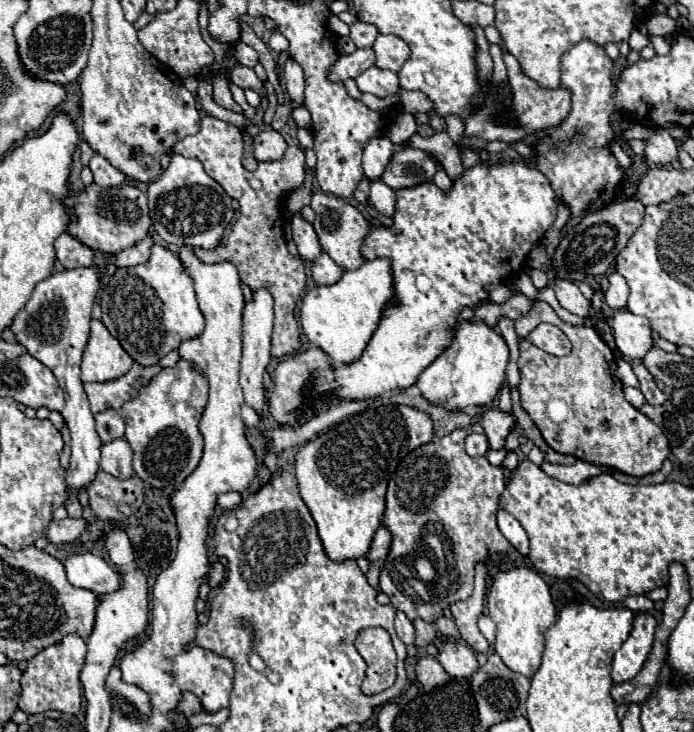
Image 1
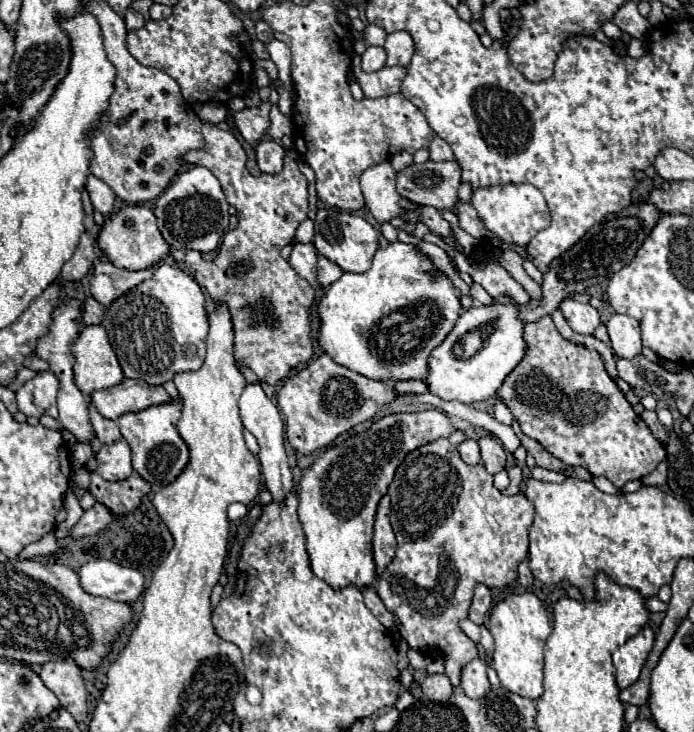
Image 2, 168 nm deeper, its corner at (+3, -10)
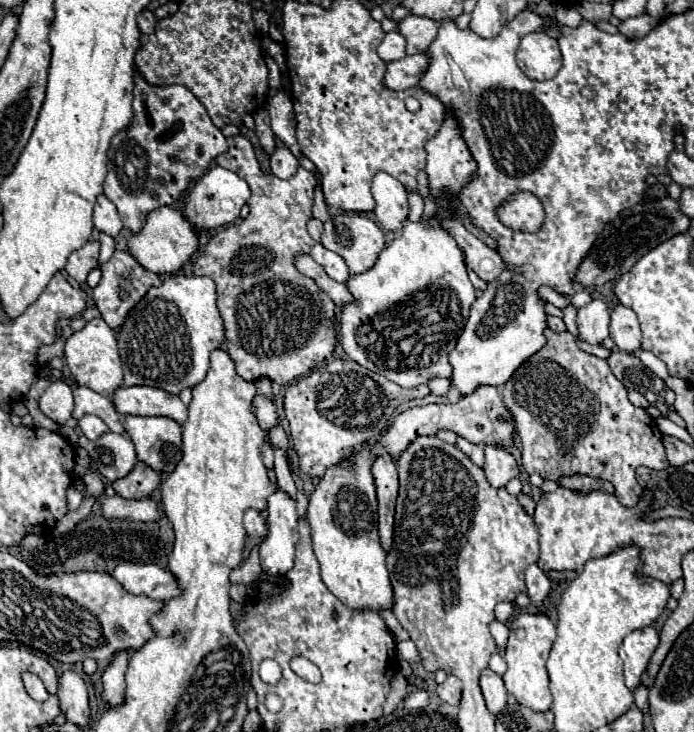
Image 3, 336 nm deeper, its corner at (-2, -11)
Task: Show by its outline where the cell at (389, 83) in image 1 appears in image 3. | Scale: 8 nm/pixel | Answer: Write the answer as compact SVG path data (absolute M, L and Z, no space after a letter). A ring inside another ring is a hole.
M415 53L415 55L407 55L399 61L391 61L387 65L387 73L385 73L385 87L395 89L395 91L415 87L415 85L419 85L421 75L427 71L427 67L429 67L427 53Z

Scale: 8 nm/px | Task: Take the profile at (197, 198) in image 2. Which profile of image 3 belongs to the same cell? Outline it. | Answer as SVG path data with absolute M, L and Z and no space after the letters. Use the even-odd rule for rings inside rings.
M213 165L201 179L195 181L193 189L185 195L179 209L187 217L187 221L197 229L215 229L219 225L229 225L239 217L241 207L247 203L251 195L249 185L233 171Z

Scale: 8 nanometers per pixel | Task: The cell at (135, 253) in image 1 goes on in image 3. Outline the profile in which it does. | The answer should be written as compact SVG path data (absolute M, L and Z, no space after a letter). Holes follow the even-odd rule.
M115 251L115 255L109 261L101 263L101 273L103 277L99 285L93 289L91 297L95 301L95 307L101 311L103 321L115 331L121 327L121 323L125 323L125 317L145 297L149 287L157 287L161 283L157 273L151 273L145 267L141 267L137 259L133 259L133 255L129 255L127 251Z

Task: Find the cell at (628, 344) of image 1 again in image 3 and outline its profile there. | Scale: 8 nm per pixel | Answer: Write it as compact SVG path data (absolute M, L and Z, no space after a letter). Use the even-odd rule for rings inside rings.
M617 303L611 311L611 323L609 323L609 337L615 341L615 345L621 351L635 353L641 347L641 329L639 321L633 309Z

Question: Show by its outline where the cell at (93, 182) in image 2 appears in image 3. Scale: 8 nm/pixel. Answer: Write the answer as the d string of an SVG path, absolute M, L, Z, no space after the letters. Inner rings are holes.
M105 195L97 197L97 205L95 205L95 211L93 211L93 225L95 225L97 231L103 231L111 237L117 237L123 229L117 207Z

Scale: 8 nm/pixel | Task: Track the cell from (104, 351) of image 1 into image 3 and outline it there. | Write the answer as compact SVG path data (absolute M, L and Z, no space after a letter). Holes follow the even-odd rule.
M103 319L89 321L81 331L75 331L65 341L65 361L71 371L71 377L75 377L79 385L89 387L99 395L111 397L113 391L123 385L123 369L121 369L117 339L113 329Z

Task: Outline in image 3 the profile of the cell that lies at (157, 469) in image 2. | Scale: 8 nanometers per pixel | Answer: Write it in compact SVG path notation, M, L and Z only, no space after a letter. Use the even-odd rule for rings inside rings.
M125 417L137 459L159 473L171 473L181 459L181 425L167 417Z

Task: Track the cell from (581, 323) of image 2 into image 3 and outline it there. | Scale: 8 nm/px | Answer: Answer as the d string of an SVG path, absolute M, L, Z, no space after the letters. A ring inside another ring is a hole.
M593 299L589 305L577 309L579 337L591 345L599 345L609 337L609 309L601 299Z

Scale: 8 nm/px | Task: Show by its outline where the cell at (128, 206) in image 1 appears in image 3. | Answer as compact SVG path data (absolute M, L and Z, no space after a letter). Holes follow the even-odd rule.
M159 207L147 215L143 229L129 237L129 253L157 275L173 275L187 265L199 247L199 231L181 215L177 207Z

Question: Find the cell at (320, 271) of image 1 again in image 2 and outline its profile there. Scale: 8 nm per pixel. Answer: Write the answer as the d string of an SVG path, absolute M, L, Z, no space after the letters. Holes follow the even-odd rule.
M318 256L318 282L322 288L328 288L342 276L342 270L324 256Z

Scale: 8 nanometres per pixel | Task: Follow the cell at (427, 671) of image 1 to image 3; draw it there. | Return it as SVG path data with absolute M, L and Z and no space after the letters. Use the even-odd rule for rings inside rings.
M449 675L447 681L437 687L437 695L449 705L459 705L459 701L461 701L461 679Z

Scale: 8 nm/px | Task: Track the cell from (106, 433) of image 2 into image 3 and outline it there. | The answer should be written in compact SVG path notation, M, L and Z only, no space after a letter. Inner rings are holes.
M71 385L73 387L73 395L75 395L75 409L73 409L73 415L71 419L67 421L69 427L73 427L81 415L99 415L107 427L113 431L113 433L125 433L123 429L123 423L113 407L113 401L109 397L103 397L87 387L81 387L81 385Z

